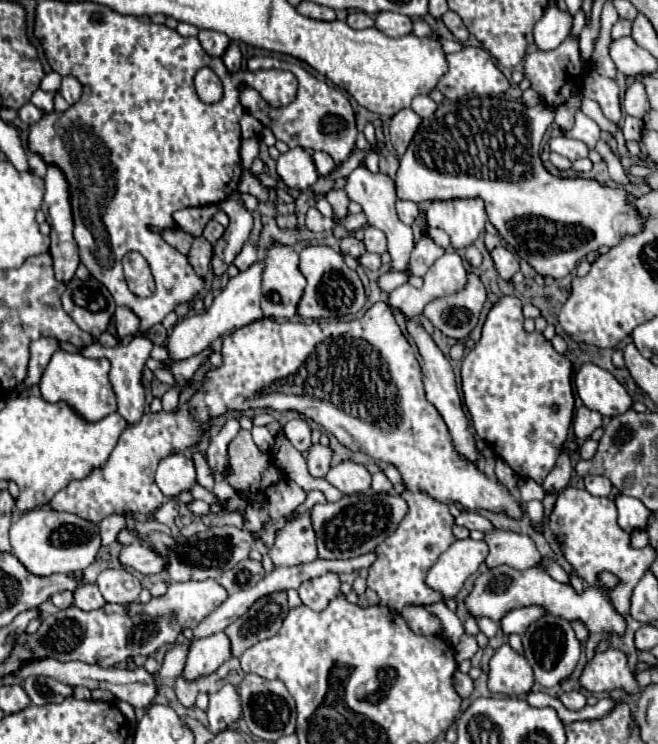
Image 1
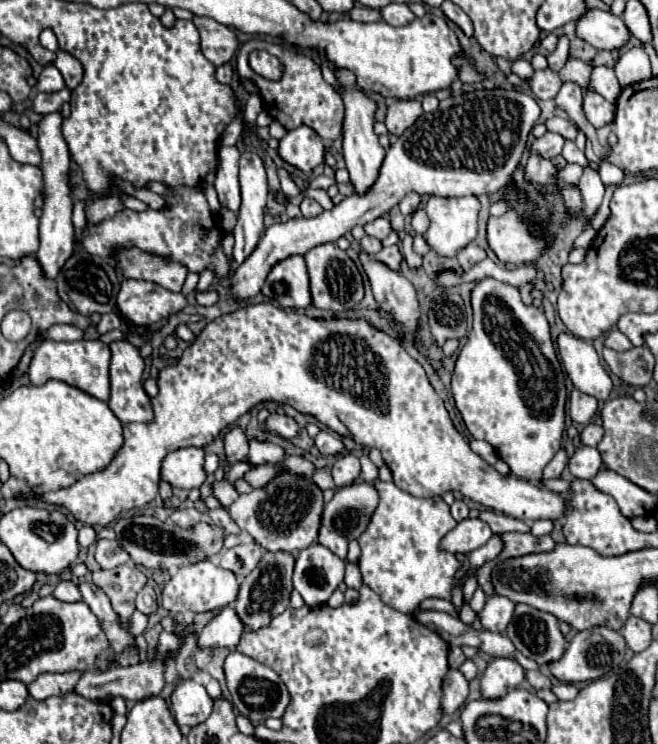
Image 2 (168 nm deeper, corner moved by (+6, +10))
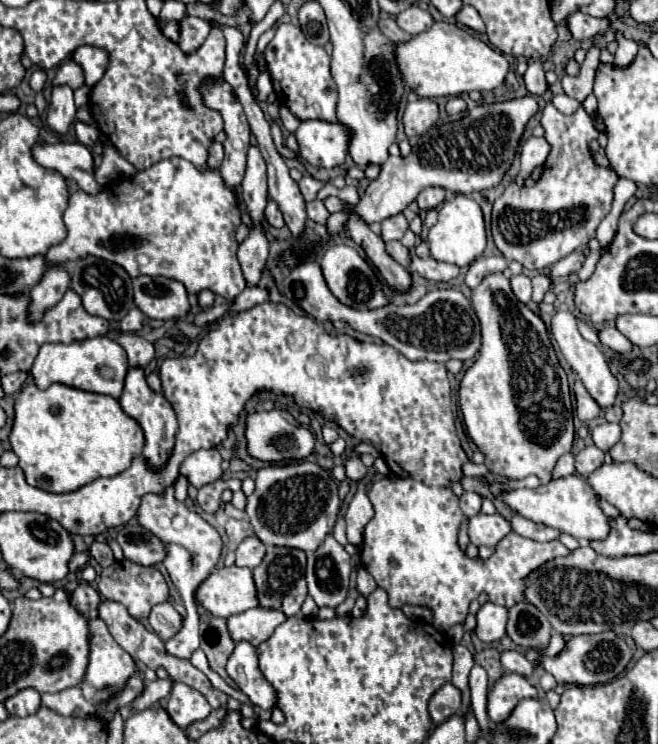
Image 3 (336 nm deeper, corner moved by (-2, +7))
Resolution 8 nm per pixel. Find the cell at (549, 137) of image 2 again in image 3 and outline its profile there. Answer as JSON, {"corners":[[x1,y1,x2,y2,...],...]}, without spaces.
{"corners":[[530,137,520,151,520,173,516,177,516,185,524,187,524,181,532,177,536,167,544,167,544,159,548,157,548,141,544,137]]}

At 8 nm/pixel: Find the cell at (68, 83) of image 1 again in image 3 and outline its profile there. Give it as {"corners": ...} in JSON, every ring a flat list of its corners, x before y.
{"corners":[[84,45,84,47,78,47,72,55,72,61,78,63,84,71,84,81,88,87,94,87,104,71,106,71,106,65,108,65,108,53,104,49,98,49,98,47,90,47,90,45]]}

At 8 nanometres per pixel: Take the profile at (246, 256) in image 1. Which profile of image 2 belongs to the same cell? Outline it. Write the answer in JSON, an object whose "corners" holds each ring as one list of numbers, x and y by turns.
{"corners":[[242,152,238,180,240,180,242,204,238,210,238,222,236,222,234,232,232,232,236,238,232,256,238,264,242,264,254,252,254,248,262,236,262,230,264,230,264,208,266,208,266,198,268,198,268,182,266,182,266,170,264,170,262,158,256,152]]}

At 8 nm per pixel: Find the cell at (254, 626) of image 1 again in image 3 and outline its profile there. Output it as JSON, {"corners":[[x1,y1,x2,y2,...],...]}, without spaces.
{"corners":[[268,547,266,557,254,569,254,583,258,591,258,605,264,609,278,609,286,617,292,617,300,611,306,597,306,579,304,579,306,555,300,549,290,547]]}

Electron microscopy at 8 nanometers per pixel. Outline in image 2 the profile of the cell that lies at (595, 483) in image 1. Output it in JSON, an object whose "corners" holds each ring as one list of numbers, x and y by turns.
{"corners":[[580,446,574,452,574,456,570,458,568,468,570,468,574,478,586,478,586,480,590,480,602,468,600,452,596,448,592,448,592,446]]}

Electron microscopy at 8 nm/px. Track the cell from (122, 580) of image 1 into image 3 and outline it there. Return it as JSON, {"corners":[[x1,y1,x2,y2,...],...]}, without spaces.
{"corners":[[122,559,122,561,102,569,102,573,96,581,96,589,102,599,112,599,112,601,122,603,128,609,128,613,138,621,144,621,148,617,150,609,162,601,168,601,168,595,170,595,166,581,156,567,142,567,128,559]]}

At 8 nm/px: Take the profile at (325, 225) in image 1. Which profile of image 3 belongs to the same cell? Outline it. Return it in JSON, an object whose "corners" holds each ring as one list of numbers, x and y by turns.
{"corners":[[318,199,306,203,306,211,308,211,308,217,310,217,312,221,316,221,316,223,324,223,324,221,328,219,328,215,330,215,328,209,324,207,324,203,318,201]]}

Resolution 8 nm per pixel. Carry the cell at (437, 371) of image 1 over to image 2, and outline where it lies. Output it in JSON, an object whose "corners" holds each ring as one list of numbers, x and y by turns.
{"corners":[[360,250,360,262,368,274,374,298,378,306,400,320,410,332,418,324,418,300,416,290,400,272,390,270,386,264,374,260,370,254]]}

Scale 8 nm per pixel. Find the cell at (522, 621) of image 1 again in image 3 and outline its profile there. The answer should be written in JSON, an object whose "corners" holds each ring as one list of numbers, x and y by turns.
{"corners":[[484,603,476,615,476,635,486,641,500,641,506,637,506,621,508,621,508,607,504,605,494,605,494,603]]}

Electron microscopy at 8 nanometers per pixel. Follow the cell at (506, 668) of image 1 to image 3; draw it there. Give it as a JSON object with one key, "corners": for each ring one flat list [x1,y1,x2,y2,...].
{"corners":[[504,673,488,693,488,715,492,721,504,721,516,703,524,697,536,697,536,687,532,687,526,677,518,673]]}

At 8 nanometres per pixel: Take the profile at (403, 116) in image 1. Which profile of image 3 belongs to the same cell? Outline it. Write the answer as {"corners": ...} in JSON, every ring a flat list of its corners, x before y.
{"corners":[[432,99,410,101,402,115,404,133,408,137,418,137,426,133,438,121,438,105]]}

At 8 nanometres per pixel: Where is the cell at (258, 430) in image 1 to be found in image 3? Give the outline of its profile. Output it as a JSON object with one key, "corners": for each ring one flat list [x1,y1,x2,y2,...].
{"corners":[[302,461,296,465,266,465,256,471,256,489,246,501,246,515,254,527,254,533,264,545,276,545,276,547,296,547,302,551,316,551,326,535,332,533,336,515,340,509,340,497,338,497,338,483,330,477,328,471,324,471,318,463]]}

